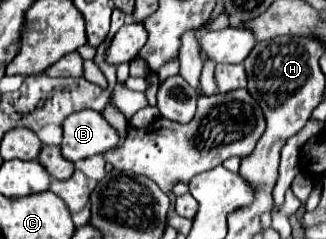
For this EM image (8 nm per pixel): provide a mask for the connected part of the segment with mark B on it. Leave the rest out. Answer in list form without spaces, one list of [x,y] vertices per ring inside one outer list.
[[[73,112],[63,122],[61,152],[67,160],[77,162],[119,144],[117,130],[103,118],[101,112]]]

